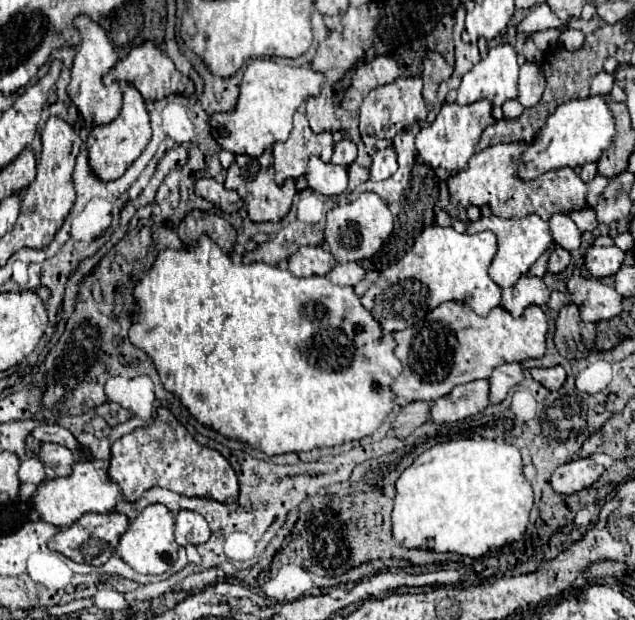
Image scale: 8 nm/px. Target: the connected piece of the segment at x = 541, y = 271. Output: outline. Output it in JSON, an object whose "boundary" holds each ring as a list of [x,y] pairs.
{"boundary":[[[552,240],[550,242],[550,246],[548,246],[548,250],[534,262],[534,266],[528,270],[528,274],[532,274],[532,276],[538,276],[538,278],[542,278],[544,274],[546,274],[546,264],[548,264],[548,258],[552,256],[552,252],[556,250],[556,242]]]}

